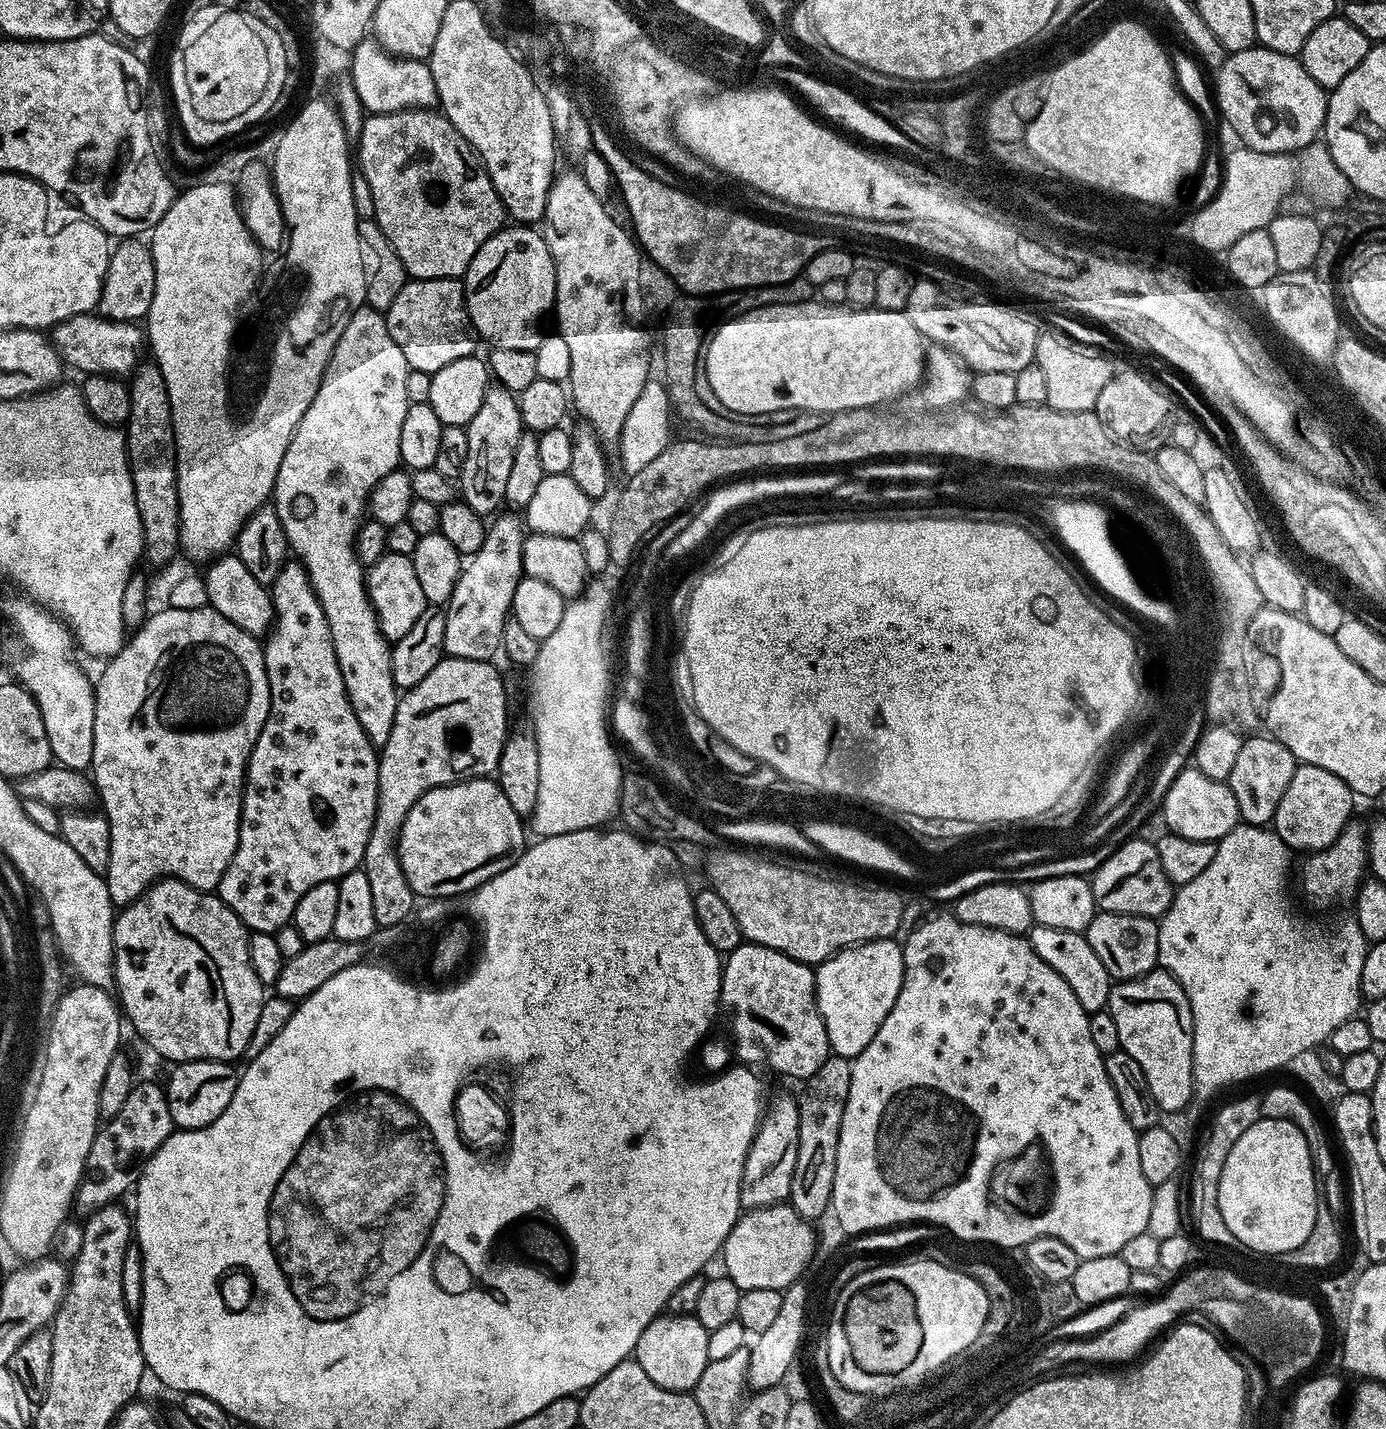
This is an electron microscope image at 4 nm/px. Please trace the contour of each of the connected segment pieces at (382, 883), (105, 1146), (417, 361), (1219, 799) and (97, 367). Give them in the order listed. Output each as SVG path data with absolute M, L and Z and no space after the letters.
M445 655L418 686L407 689L396 701L390 738L378 752L376 813L362 865L370 882L377 928L404 924L412 907L414 912L418 904L396 853L396 840L406 814L410 814L410 806L414 806L426 790L456 784L459 780L488 778L496 771L510 727L508 692L494 665L487 660Z
M152 1080L133 1083L130 1094L118 1114L111 1117L97 1131L94 1142L90 1146L90 1154L86 1158L84 1176L76 1191L75 1211L87 1218L99 1208L117 1203L123 1192L131 1193L140 1180L146 1162L170 1138L176 1123L170 1118L168 1094L163 1083L155 1084Z
M409 279L398 290L398 298L390 302L386 313L390 338L398 342L398 350L406 354L411 370L437 372L458 358L466 358L477 351L476 327L470 322L464 305L464 285L459 279L413 280Z
M1187 766L1174 778L1170 790L1164 796L1162 817L1169 833L1191 840L1211 840L1218 842L1236 825L1241 823L1238 801L1230 786L1223 780L1206 778L1194 766Z
M85 314L64 320L51 329L50 339L65 365L77 368L80 374L124 378L135 372L142 356L136 351L145 347L146 336L141 325L126 320L107 320L99 314Z

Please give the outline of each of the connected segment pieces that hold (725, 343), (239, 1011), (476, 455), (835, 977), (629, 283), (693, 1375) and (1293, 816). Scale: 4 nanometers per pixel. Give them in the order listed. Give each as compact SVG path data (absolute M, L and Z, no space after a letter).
M815 299L804 301L803 304L771 304L761 308L751 308L741 311L730 322L726 322L712 335L702 357L702 376L708 379L708 388L716 395L715 403L721 409L735 414L740 418L753 418L758 414L770 414L771 411L794 410L798 412L823 412L835 414L849 412L855 408L876 408L887 400L896 400L907 392L915 393L924 380L924 353L926 341L920 331L910 322L907 311L891 312L885 308L853 308L839 304L825 304Z
M171 878L156 881L136 901L116 912L112 927L116 963L114 992L127 1023L129 1020L133 1030L158 1055L171 1062L236 1062L240 1055L247 1053L266 999L266 986L258 982L258 974L254 974L254 966L250 966L249 935L238 914L222 903L219 895Z
M488 387L486 398L482 398L482 406L478 406L478 414L474 414L466 427L470 438L470 458L466 458L466 466L458 481L458 492L470 510L488 518L505 503L504 491L509 481L510 466L513 465L514 450L520 436L526 431L519 399L505 388Z
M895 939L867 940L865 944L853 944L835 952L829 960L824 960L815 969L816 1001L818 1010L824 1019L829 1049L837 1056L854 1058L870 1046L870 1038L878 1034L878 1026L886 1022L886 1014L894 1010L894 1001L898 999L898 990L902 990L904 977L904 949Z
M561 171L555 177L550 186L550 194L546 198L546 206L544 207L544 218L542 221L542 235L546 246L552 255L554 262L554 270L556 271L556 302L554 305L554 317L556 316L556 324L558 327L558 335L566 338L566 346L570 349L570 400L580 411L579 419L583 423L590 425L596 432L597 438L601 444L605 446L616 446L620 443L620 435L622 434L622 426L626 422L626 414L630 414L630 406L634 406L634 402L638 402L638 394L642 394L642 390L648 385L650 373L648 373L648 332L640 325L640 316L642 309L638 298L638 272L642 261L642 252L638 247L635 239L630 235L629 229L624 228L608 213L608 208L604 205L605 201L598 194L594 194L594 190L590 190L590 186L586 186L584 179L580 177L579 171L572 172Z
M661 1314L650 1322L650 1326L646 1326L646 1330L642 1330L634 1359L658 1386L671 1392L691 1393L698 1378L702 1378L702 1370L706 1370L708 1365L708 1334L695 1315Z
M1297 763L1294 778L1290 778L1290 786L1286 786L1286 794L1282 794L1282 802L1278 802L1278 810L1272 819L1276 836L1282 838L1293 853L1320 852L1330 847L1348 821L1353 819L1352 800L1354 793L1342 778L1338 778L1338 774L1322 770L1322 766Z

